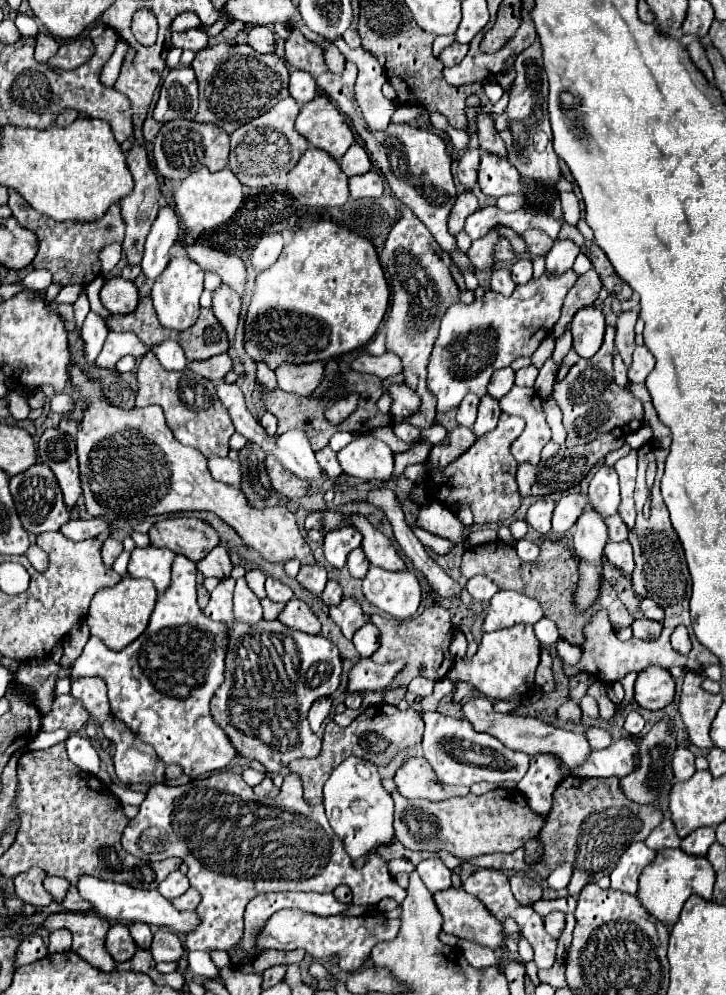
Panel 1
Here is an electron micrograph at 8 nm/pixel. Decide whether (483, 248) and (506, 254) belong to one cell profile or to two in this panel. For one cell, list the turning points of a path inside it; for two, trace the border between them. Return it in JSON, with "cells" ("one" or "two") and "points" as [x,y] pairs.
{"cells":"two","points":[[497,262],[497,260],[495,260],[494,257],[495,246],[498,245],[498,243],[501,240],[503,240],[503,238]]}

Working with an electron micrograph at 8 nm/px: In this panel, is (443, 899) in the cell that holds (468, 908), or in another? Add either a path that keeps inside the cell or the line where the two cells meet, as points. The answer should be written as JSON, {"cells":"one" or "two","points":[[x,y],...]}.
{"cells":"one","points":[[467,907]]}

